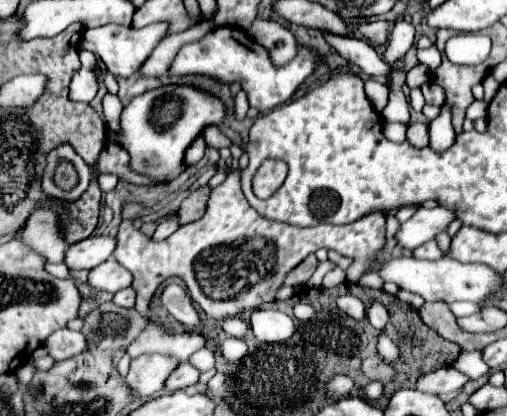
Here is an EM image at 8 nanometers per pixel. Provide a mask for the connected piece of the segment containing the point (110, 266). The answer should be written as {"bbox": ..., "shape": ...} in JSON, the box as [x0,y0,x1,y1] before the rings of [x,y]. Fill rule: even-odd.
{"bbox":[88,258,132,292],"shape":[[[112,258],[96,268],[92,268],[88,274],[88,284],[96,290],[118,292],[118,290],[130,286],[130,282],[132,282],[130,272],[126,268],[122,268],[118,262],[114,262]],[[96,268],[98,268],[98,274],[94,274]]]}

